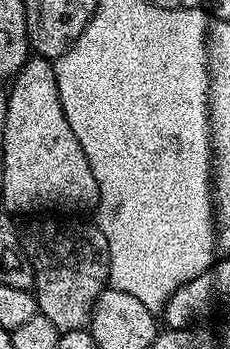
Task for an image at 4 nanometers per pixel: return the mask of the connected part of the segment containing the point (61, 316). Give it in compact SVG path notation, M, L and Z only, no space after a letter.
M48 216L45 222L36 222L28 231L20 234L20 242L24 245L26 256L36 273L34 293L36 309L46 316L54 328L65 330L83 330L92 321L94 304L100 293L109 285L108 280L108 241L102 236L99 225L88 222L55 222L55 217Z

